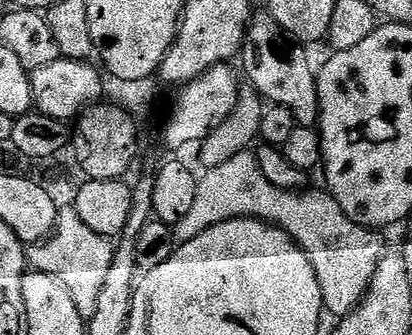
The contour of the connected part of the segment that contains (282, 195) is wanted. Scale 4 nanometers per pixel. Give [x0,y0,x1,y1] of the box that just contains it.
[174,151,388,318]

